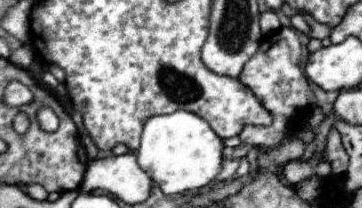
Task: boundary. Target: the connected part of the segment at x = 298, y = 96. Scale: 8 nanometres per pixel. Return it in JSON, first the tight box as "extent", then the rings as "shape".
{"extent":[239,27,315,147],"shape":[[[283,27],[277,33],[263,37],[259,51],[243,67],[243,75],[239,75],[239,81],[253,91],[253,95],[263,103],[263,107],[267,107],[267,111],[273,115],[273,125],[269,127],[269,131],[243,131],[239,135],[241,143],[253,147],[279,145],[285,139],[283,123],[287,123],[287,115],[295,115],[295,107],[309,107],[315,103],[315,95],[309,87],[309,81],[299,67],[299,57],[301,43],[293,27]]]}

